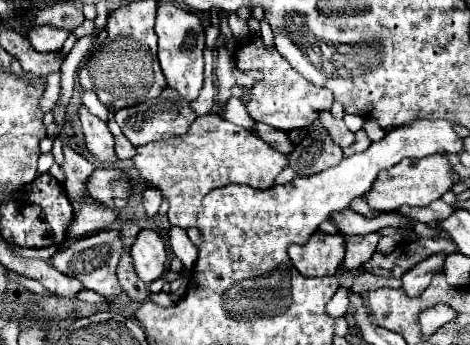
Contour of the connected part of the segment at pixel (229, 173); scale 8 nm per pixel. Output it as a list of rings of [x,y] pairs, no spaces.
[[[216,114],[198,116],[190,130],[182,136],[136,146],[136,156],[132,162],[148,184],[154,184],[162,190],[162,196],[170,204],[170,226],[180,228],[196,226],[200,202],[210,190],[228,184],[246,184],[254,190],[266,190],[274,186],[276,176],[288,164],[284,154],[256,138],[250,130],[234,126]]]

